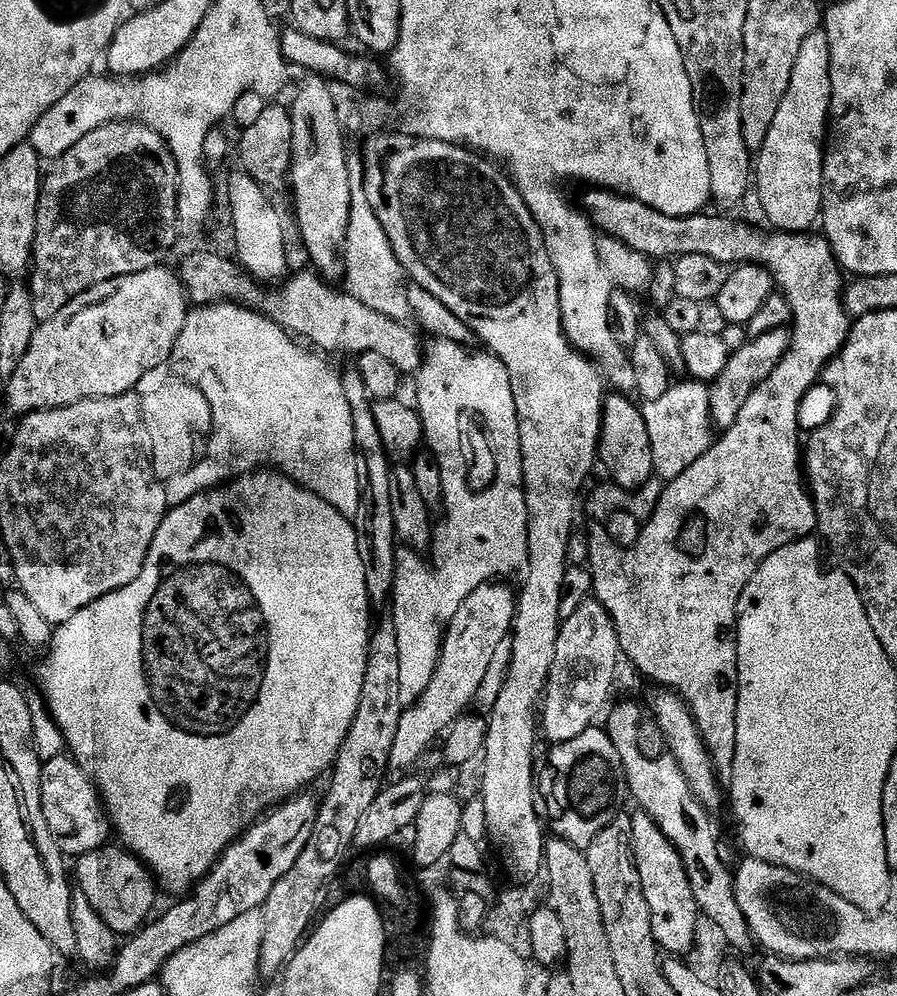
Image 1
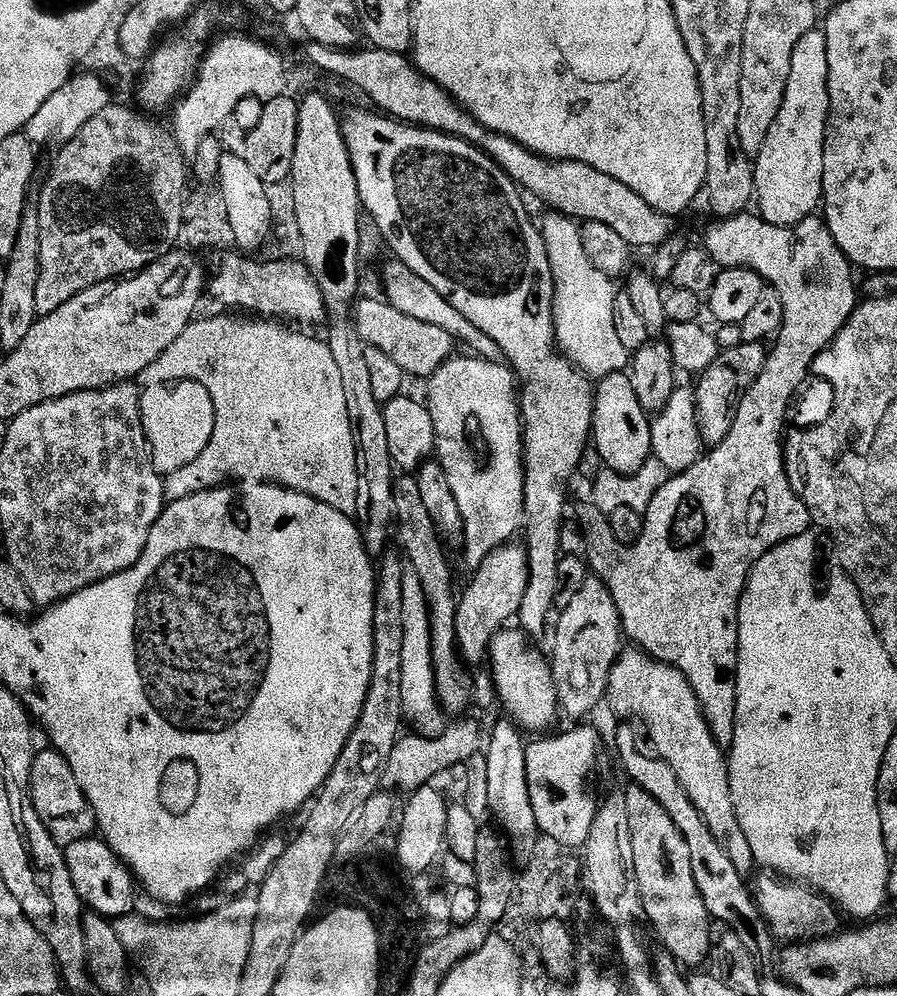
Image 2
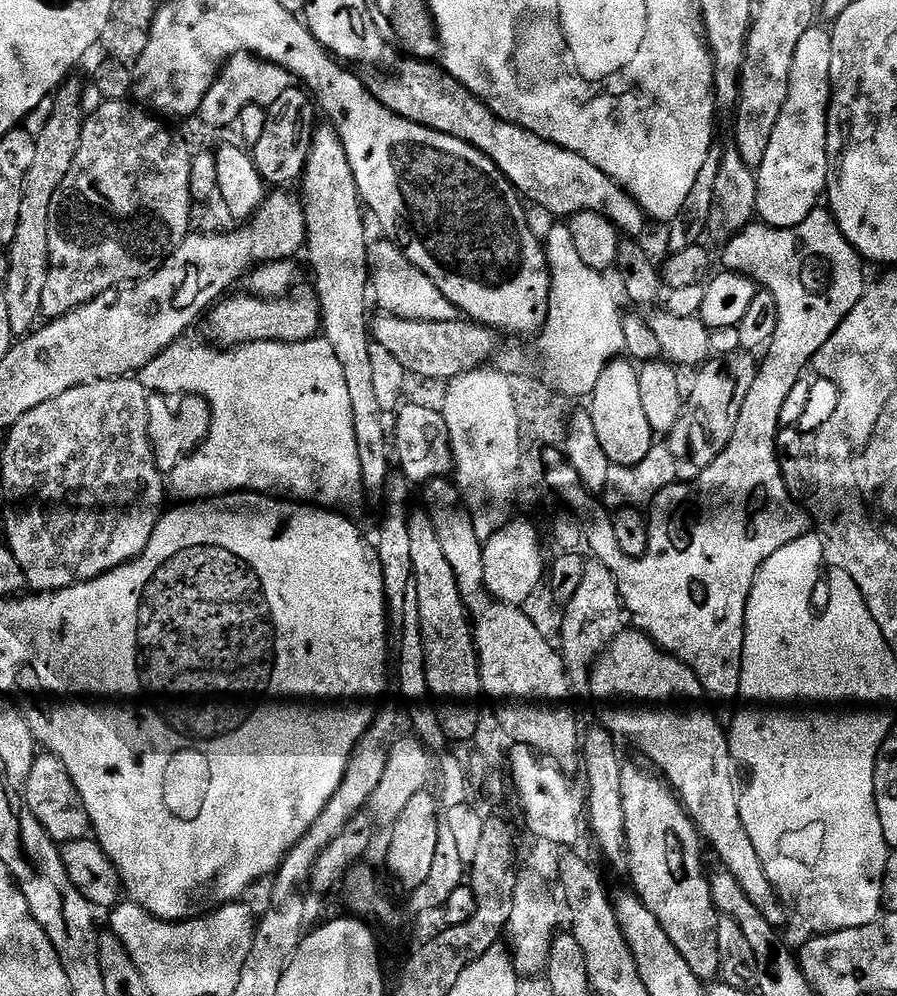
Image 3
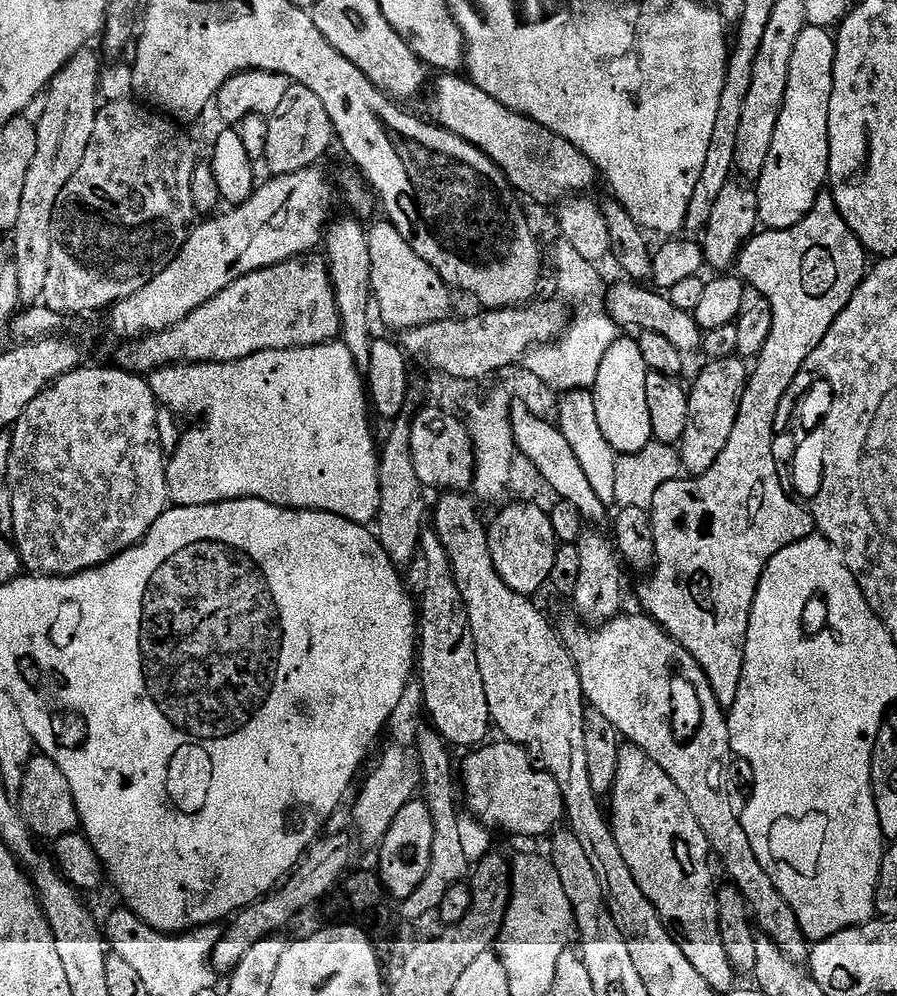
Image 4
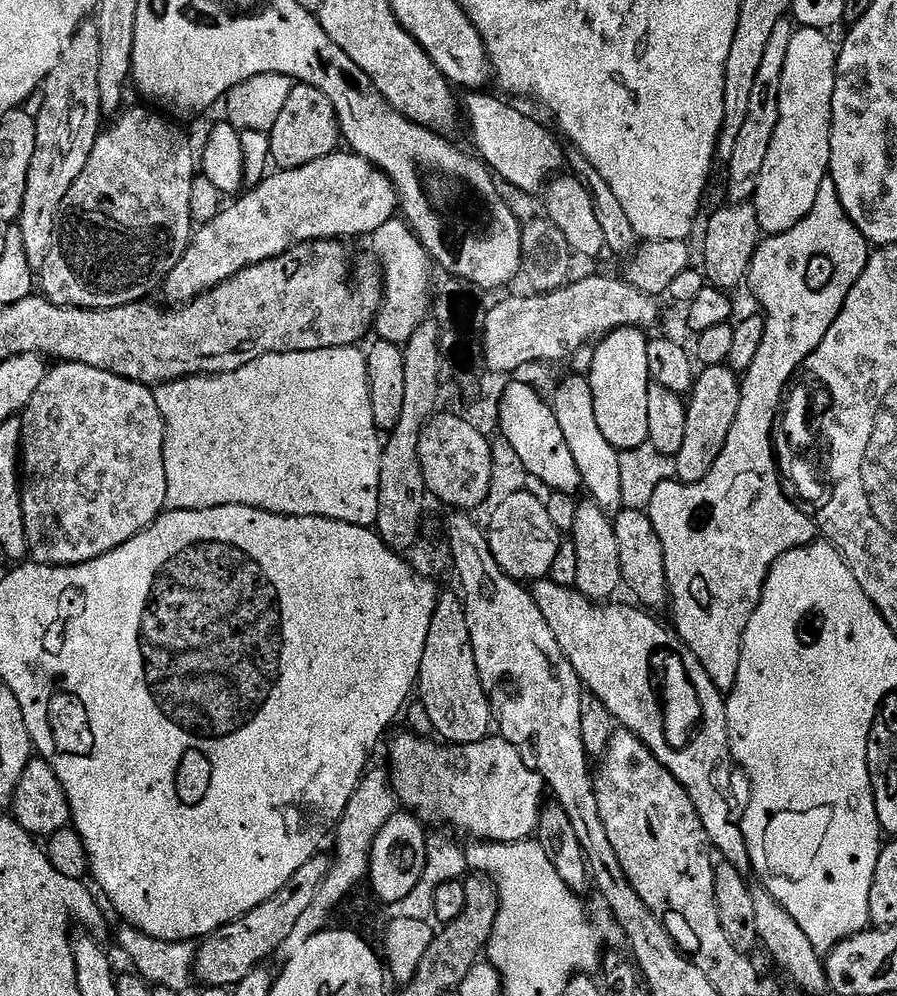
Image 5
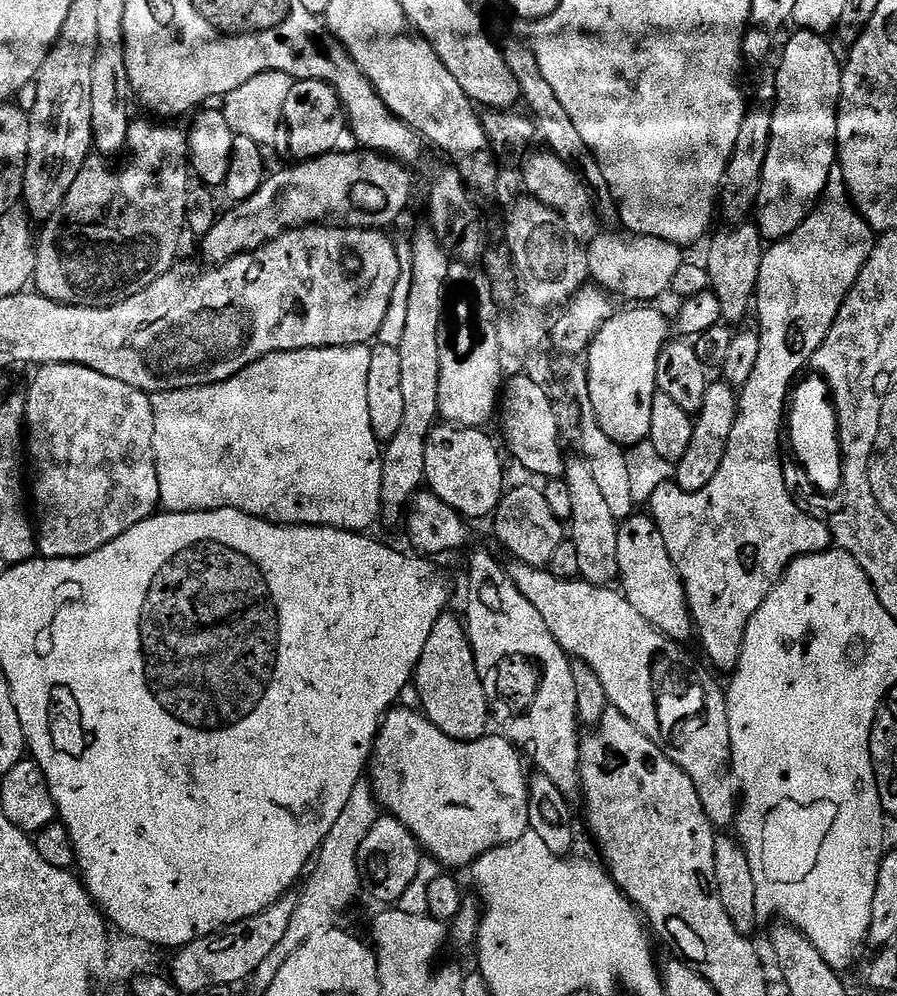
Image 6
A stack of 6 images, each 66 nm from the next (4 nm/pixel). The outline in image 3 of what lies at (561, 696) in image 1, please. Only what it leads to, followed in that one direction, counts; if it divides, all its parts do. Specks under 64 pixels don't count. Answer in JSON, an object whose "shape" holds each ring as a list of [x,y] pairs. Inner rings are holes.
{"shape":[[[586,574],[582,578],[582,586],[578,586],[574,598],[563,609],[564,625],[560,628],[560,640],[564,665],[568,667],[568,675],[573,681],[587,681],[590,669],[596,663],[601,652],[612,643],[612,639],[622,630],[620,624],[626,620],[626,613],[620,598],[616,579],[607,574],[592,576]]]}

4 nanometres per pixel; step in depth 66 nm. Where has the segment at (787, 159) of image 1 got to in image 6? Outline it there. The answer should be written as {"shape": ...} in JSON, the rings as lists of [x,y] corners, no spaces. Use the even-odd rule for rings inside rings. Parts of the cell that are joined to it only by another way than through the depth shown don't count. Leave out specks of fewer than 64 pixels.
{"shape":[[[793,31],[793,36],[784,44],[784,53],[776,69],[776,109],[774,126],[770,134],[770,150],[766,154],[766,166],[762,170],[760,197],[756,200],[754,223],[765,241],[785,240],[808,217],[823,197],[828,179],[834,175],[836,159],[836,111],[840,105],[841,61],[836,61],[836,52],[818,32]]]}

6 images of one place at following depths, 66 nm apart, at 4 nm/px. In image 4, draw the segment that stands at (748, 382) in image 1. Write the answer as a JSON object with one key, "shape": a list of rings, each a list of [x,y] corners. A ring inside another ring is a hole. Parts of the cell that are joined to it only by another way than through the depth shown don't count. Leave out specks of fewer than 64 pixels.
{"shape":[[[735,354],[724,356],[721,360],[712,360],[700,372],[700,377],[690,384],[688,394],[688,413],[686,414],[686,434],[679,442],[680,463],[689,477],[695,478],[706,474],[718,454],[726,450],[730,434],[738,422],[738,410],[742,406],[744,391],[748,385],[750,368],[741,357]]]}

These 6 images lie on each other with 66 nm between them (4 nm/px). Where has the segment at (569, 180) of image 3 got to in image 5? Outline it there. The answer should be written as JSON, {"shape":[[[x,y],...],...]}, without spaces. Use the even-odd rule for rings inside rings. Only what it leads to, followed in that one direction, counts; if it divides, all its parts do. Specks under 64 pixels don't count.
{"shape":[[[472,90],[462,100],[463,111],[464,108],[468,111],[468,124],[472,127],[472,140],[476,143],[479,159],[505,185],[513,184],[524,192],[539,193],[563,169],[560,168],[563,164],[565,167],[566,156],[564,160],[559,142],[538,121],[523,116],[514,105],[486,93],[484,90]]]}

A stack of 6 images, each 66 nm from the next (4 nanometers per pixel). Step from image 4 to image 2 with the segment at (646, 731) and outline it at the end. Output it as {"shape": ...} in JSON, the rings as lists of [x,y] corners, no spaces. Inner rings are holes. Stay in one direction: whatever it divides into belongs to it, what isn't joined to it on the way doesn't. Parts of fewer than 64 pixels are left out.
{"shape":[[[621,651],[616,664],[612,667],[608,679],[607,707],[610,706],[618,715],[625,716],[628,719],[625,721],[641,720],[648,727],[648,736],[656,747],[655,755],[665,760],[674,770],[674,774],[678,774],[678,780],[682,782],[690,802],[694,802],[702,818],[706,818],[706,826],[710,826],[710,834],[714,834],[714,842],[718,842],[718,846],[726,850],[726,858],[734,862],[734,870],[738,870],[740,876],[751,877],[752,868],[755,869],[757,863],[754,850],[750,850],[750,841],[746,839],[746,833],[742,831],[742,826],[738,826],[738,814],[734,810],[734,798],[728,777],[728,756],[710,730],[708,719],[704,717],[704,711],[698,702],[698,694],[694,694],[688,679],[673,664],[664,664],[646,652],[631,651]]]}

